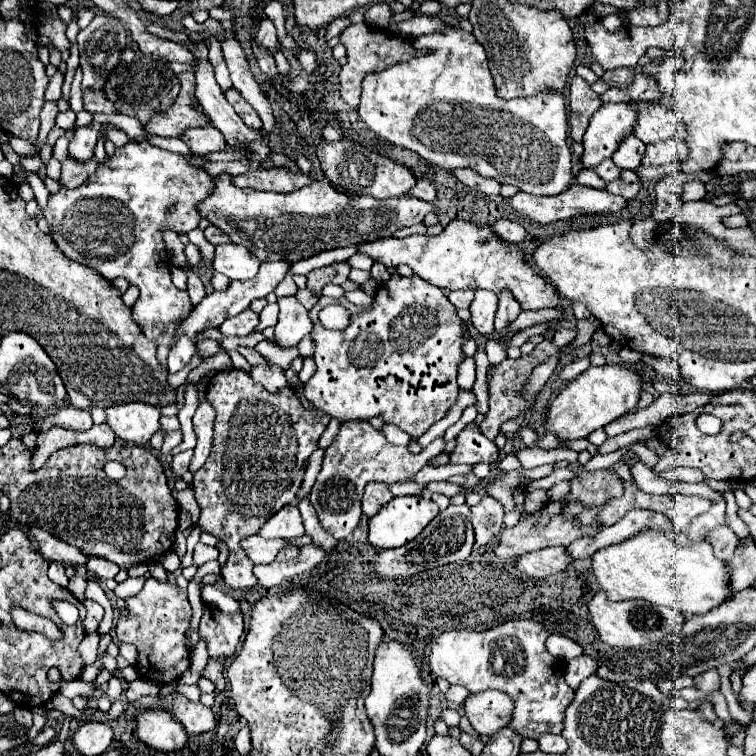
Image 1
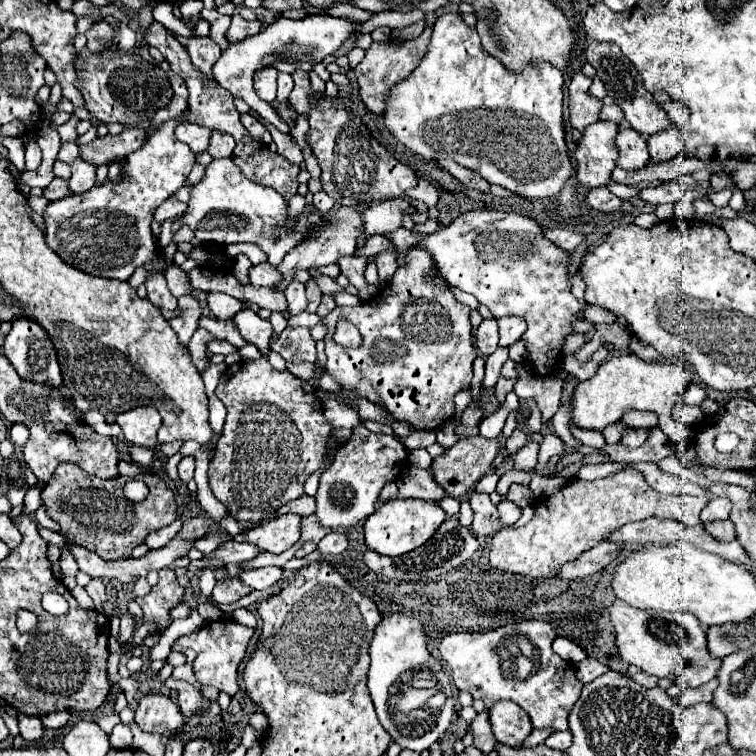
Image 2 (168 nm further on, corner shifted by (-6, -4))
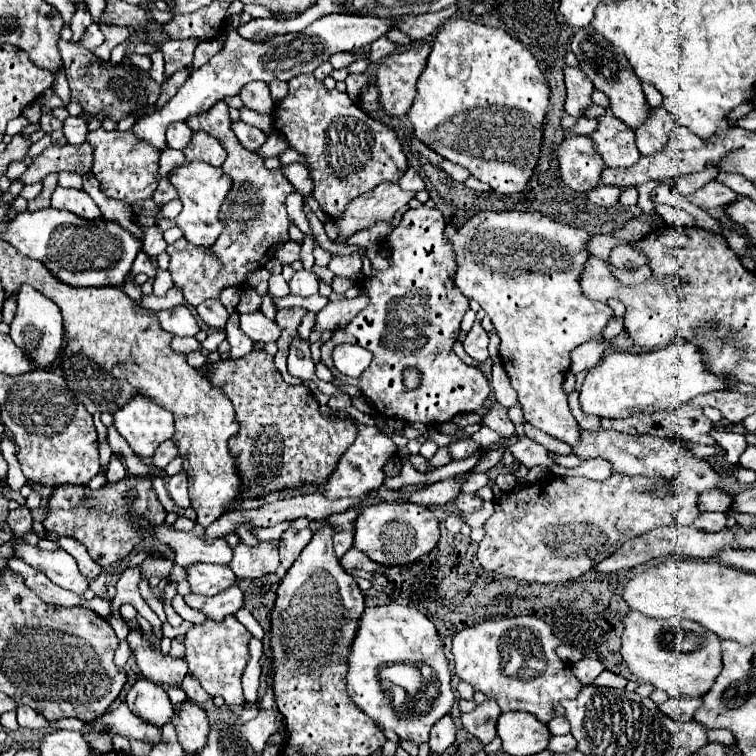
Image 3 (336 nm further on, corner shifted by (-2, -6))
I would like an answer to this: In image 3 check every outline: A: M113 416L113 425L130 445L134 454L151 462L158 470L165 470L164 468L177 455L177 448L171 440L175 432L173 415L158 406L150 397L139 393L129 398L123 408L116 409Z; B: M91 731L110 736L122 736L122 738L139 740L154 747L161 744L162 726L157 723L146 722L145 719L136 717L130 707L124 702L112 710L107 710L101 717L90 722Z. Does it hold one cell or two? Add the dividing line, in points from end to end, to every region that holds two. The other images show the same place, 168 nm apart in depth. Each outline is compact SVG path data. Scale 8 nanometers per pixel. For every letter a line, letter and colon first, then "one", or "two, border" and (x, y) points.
A: two, border (170, 440), (166, 439), (155, 450), (149, 460)
B: one

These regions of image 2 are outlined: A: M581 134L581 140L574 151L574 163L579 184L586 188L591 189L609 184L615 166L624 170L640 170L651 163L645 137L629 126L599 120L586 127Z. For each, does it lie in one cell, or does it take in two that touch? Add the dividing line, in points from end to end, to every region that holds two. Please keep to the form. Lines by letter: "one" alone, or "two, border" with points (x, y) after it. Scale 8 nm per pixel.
A: two, border (622, 126), (615, 137), (618, 151), (615, 160), (616, 165)

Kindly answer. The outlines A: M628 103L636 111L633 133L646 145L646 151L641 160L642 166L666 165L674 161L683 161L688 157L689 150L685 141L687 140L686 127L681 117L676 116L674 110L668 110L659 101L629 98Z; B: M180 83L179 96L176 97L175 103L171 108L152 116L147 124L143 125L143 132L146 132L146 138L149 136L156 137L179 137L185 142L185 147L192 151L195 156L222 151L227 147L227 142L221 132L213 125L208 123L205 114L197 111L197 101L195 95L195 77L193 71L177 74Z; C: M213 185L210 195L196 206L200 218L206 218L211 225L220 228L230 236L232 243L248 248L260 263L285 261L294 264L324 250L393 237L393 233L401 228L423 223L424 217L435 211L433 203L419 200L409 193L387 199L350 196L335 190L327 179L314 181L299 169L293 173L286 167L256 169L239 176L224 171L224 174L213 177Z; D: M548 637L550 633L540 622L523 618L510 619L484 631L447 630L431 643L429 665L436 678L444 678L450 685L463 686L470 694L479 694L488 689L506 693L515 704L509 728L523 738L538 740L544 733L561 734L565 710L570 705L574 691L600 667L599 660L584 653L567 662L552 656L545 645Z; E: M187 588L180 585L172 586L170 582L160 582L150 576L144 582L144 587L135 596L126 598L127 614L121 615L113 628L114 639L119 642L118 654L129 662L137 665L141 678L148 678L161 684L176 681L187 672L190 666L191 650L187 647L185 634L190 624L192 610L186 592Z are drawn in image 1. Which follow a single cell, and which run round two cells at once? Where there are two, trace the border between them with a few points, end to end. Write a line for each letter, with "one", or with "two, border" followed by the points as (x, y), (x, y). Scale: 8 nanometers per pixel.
A: two, border (684, 141), (676, 136), (671, 136), (646, 145)
B: two, border (209, 124), (190, 127), (179, 137)
C: two, border (233, 176), (232, 182), (239, 187), (279, 192), (290, 192), (313, 181)
D: two, border (566, 662), (564, 664), (564, 680), (574, 690)
E: two, border (120, 643), (122, 641), (131, 643), (136, 648), (137, 664)

